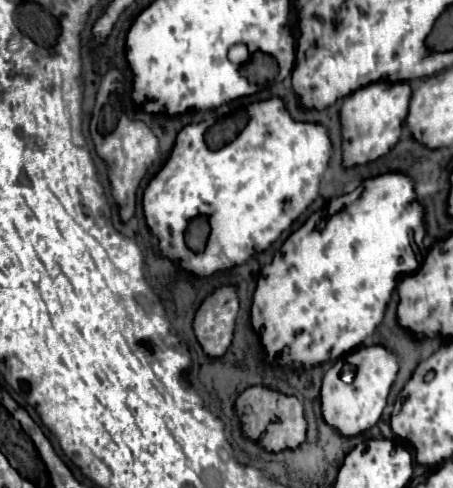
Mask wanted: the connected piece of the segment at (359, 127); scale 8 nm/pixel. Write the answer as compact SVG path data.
M370 83L356 89L344 97L340 117L342 117L342 137L344 137L344 165L364 165L388 153L390 147L400 139L402 125L410 103L410 83Z

